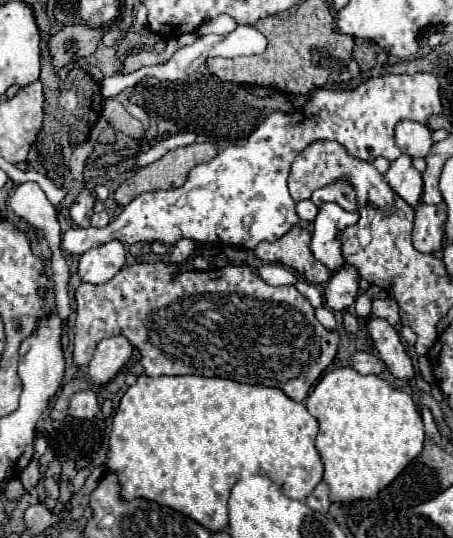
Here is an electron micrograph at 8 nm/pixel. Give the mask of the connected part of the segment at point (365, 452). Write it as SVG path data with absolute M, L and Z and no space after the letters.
M335 368L319 380L305 400L305 406L319 422L321 432L317 434L317 450L325 464L323 480L329 486L331 502L347 504L357 500L373 500L423 450L423 422L411 396L391 388L379 376L361 376L353 368Z

